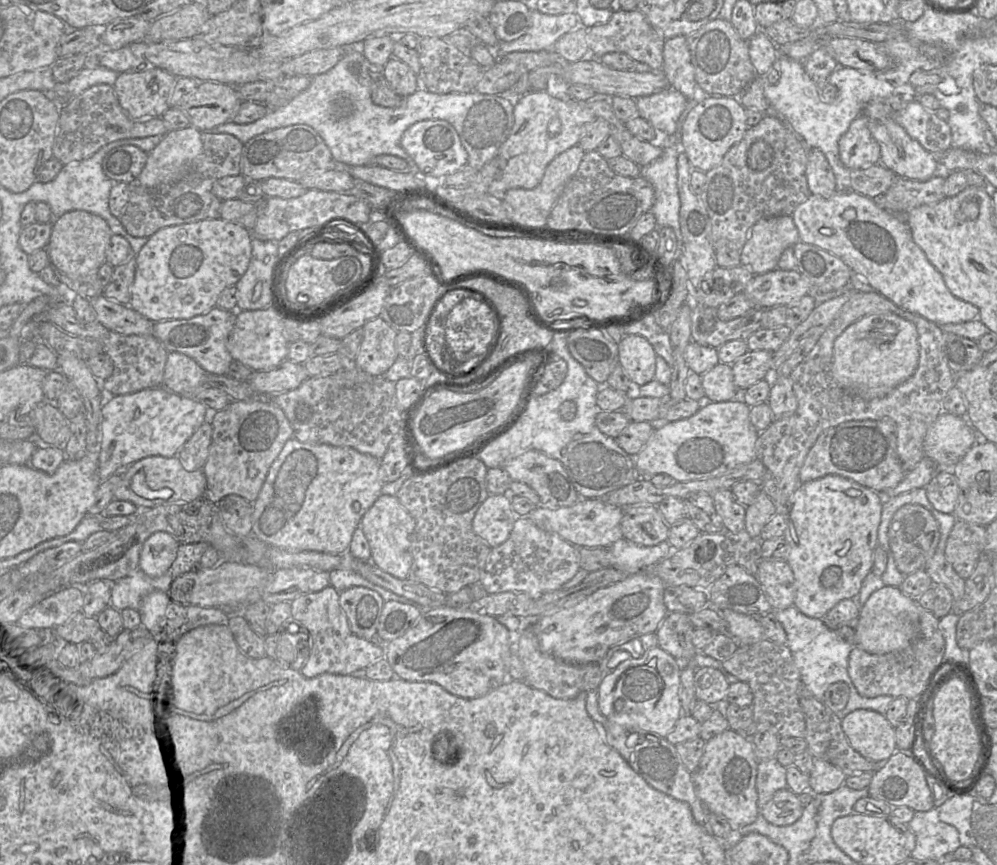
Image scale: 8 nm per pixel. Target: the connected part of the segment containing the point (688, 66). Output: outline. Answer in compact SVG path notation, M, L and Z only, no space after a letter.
M676 36L665 40L662 71L669 82L669 87L679 91L688 100L685 110L677 121L675 131L676 144L681 148L681 129L688 113L701 100L712 96L699 92L695 70L690 60L687 36Z

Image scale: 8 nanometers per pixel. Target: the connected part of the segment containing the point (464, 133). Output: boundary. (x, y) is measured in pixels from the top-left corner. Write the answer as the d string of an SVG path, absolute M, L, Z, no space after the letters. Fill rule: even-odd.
M360 46L346 49L344 57L338 61L333 68L324 73L313 76L309 87L287 104L278 108L269 109L265 116L256 121L237 124L230 120L218 125L212 131L231 134L245 144L258 134L272 129L295 124L306 124L312 127L322 137L335 161L347 165L370 165L374 164L375 157L387 154L404 159L408 164L408 170L413 173L418 173L419 169L415 161L402 148L401 138L404 131L416 122L431 119L445 120L449 122L455 128L463 147L468 153L468 164L477 170L480 170L497 155L499 148L509 136L514 123L513 108L514 100L516 98L509 98L508 93L490 95L471 91L468 93L437 94L420 87L413 94L407 97L402 97L403 103L401 106L395 108L383 107L374 104L371 100L369 83L366 79L351 72L351 64L362 63L362 61L366 59L360 50ZM341 96L345 96L351 102L352 112L348 116L335 115L334 102Z

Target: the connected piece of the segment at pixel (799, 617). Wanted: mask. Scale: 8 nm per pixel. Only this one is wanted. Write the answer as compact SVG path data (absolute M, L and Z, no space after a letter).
M794 606L774 612L776 619L786 632L786 646L791 651L794 663L799 670L801 682L816 699L823 703L824 694L831 684L845 682L849 687L849 700L842 711L835 713L841 720L847 714L857 709L873 710L885 715L894 697L889 695L873 698L861 696L849 676L849 656L853 646L856 645L844 641L837 631L829 629L821 619L807 617Z

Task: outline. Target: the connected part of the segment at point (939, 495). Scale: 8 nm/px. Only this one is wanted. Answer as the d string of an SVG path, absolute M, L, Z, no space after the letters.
M939 470L925 489L929 502L937 511L954 514L959 487L952 470Z

